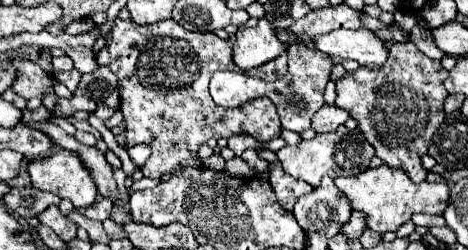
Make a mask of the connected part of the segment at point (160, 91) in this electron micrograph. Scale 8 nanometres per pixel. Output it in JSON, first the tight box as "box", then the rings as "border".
{"box":[96,17,280,179],"border":[[[116,17],[96,61],[108,65],[120,79],[120,111],[126,123],[126,147],[144,144],[152,149],[152,155],[142,167],[148,179],[160,179],[180,163],[196,159],[200,145],[208,143],[208,139],[228,139],[246,133],[264,145],[280,137],[280,119],[268,97],[250,101],[240,109],[224,109],[212,101],[208,91],[212,73],[236,69],[230,43],[214,33],[186,31],[174,19],[142,27]]]}

